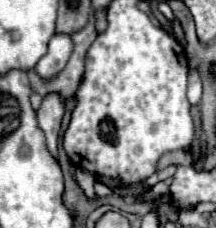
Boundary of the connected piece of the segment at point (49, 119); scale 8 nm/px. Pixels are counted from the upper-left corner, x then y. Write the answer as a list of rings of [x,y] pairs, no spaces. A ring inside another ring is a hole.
[[[51,92],[43,96],[41,108],[37,110],[37,120],[41,130],[45,132],[49,152],[57,156],[57,144],[59,144],[59,130],[61,130],[61,118],[65,114],[65,100],[63,96]]]

